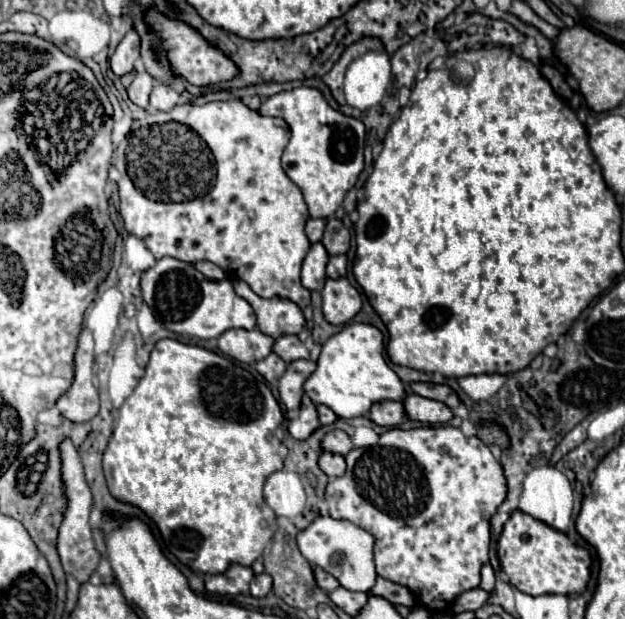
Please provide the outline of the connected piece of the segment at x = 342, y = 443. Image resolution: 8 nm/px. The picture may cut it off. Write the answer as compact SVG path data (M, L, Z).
M335 429L335 431L329 431L329 433L323 437L321 447L323 447L325 451L331 451L331 453L347 455L347 453L353 449L353 443L351 443L351 439L349 439L343 431Z

